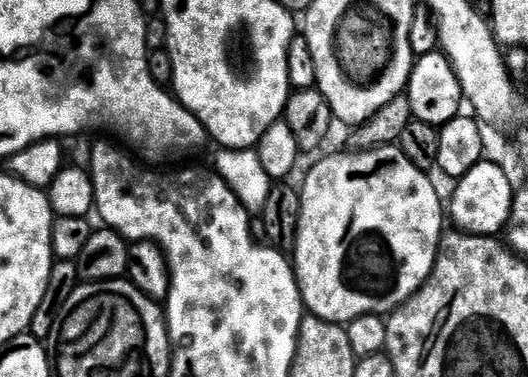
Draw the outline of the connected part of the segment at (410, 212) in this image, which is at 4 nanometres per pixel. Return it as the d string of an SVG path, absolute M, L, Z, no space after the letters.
M397 144L381 145L378 149L349 151L350 153L334 153L323 161L318 161L310 169L306 182L300 185L302 194L302 210L298 234L292 250L294 275L302 292L303 306L313 316L330 321L334 325L346 327L351 321L366 314L389 315L399 309L404 302L430 277L438 258L438 247L442 244L444 228L442 229L442 213L444 217L444 201L438 198L438 189L426 178L427 174L417 165L407 159L406 152Z

